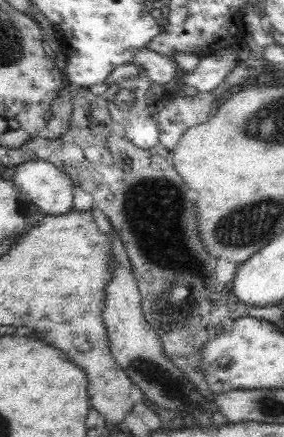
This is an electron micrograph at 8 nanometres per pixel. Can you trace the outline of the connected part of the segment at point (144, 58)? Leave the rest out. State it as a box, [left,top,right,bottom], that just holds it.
[131,47,181,88]

